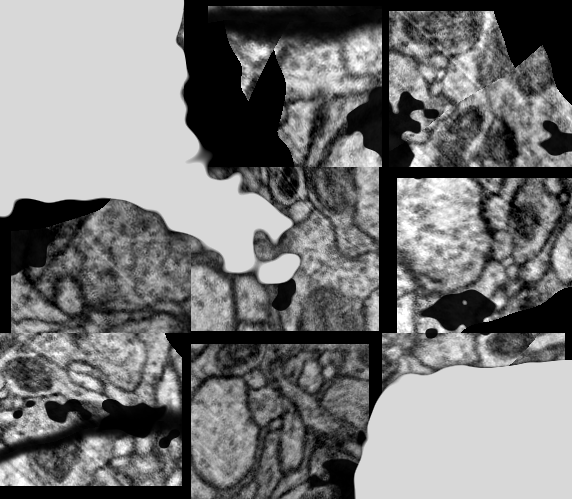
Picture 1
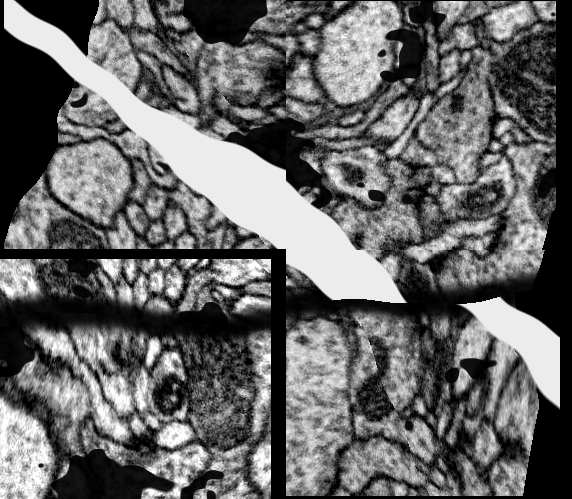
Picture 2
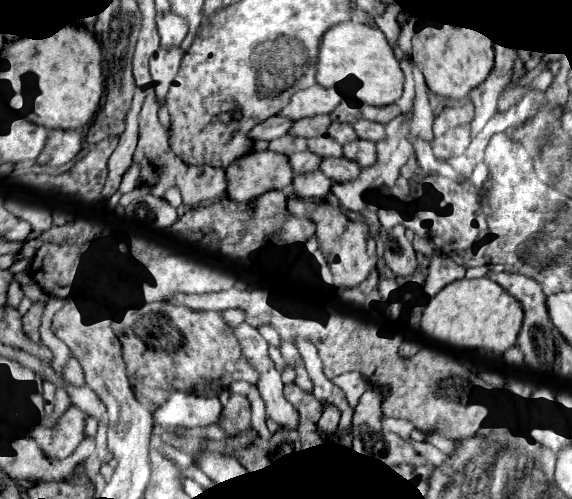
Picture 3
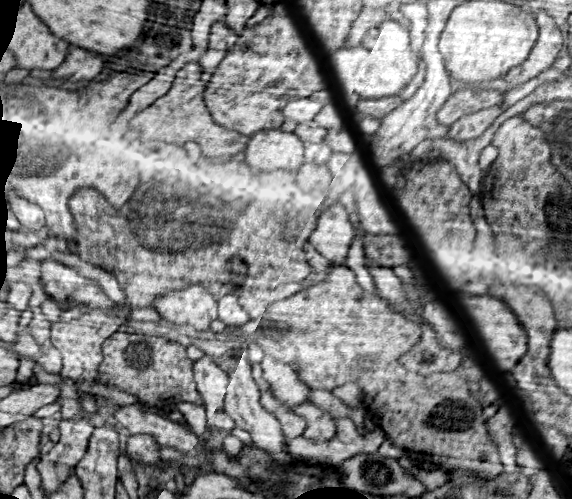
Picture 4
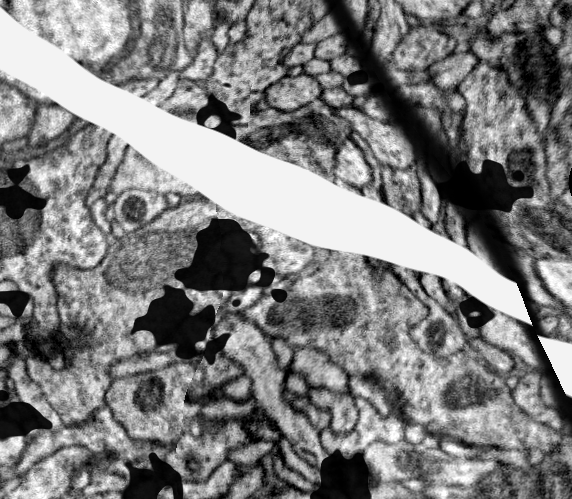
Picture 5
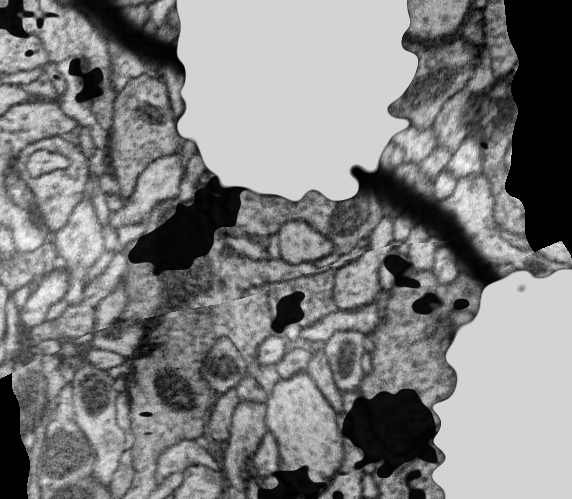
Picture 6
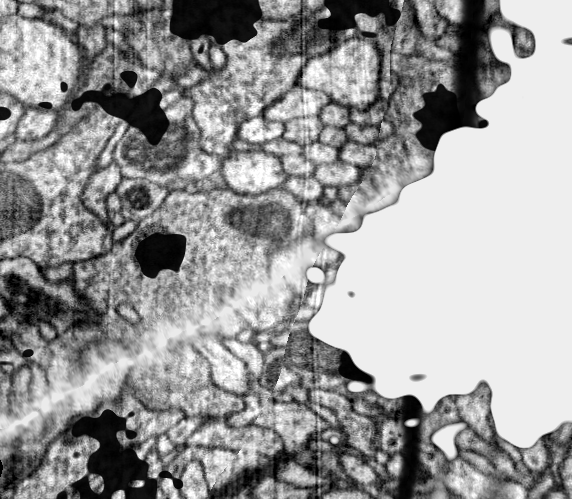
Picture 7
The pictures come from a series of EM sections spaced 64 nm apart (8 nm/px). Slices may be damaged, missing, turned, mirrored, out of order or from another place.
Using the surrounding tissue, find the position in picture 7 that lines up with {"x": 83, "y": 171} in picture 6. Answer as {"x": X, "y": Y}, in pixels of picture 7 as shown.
{"x": 209, "y": 446}

